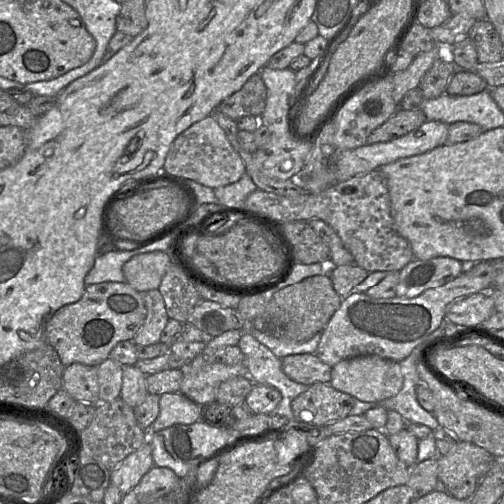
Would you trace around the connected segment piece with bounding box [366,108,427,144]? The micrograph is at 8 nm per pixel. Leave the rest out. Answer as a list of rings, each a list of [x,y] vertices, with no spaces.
[[[398,110],[368,136],[366,144],[388,142],[404,136],[427,121],[421,110]]]

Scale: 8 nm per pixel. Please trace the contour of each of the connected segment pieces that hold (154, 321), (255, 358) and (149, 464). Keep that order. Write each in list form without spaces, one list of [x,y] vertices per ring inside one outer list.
[[[158,289],[139,291],[146,307],[146,317],[138,333],[132,339],[135,345],[160,342],[161,333],[169,319],[164,299]]]
[[[241,334],[237,347],[244,355],[243,365],[254,384],[269,385],[281,393],[281,401],[273,413],[293,420],[291,402],[308,386],[291,380],[282,370],[282,360],[251,334]]]
[[[144,442],[110,471],[110,485],[125,494],[135,487],[153,466],[151,447],[149,443]]]

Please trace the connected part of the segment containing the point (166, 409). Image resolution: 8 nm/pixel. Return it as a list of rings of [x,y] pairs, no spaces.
[[[180,392],[164,393],[159,396],[159,415],[144,430],[151,434],[178,424],[193,424],[201,419],[201,406]]]

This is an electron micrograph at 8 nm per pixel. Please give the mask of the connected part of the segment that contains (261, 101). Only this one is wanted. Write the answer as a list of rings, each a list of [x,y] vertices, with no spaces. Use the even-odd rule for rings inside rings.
[[[260,74],[252,75],[242,88],[224,99],[217,110],[232,119],[260,117],[265,109],[267,88]]]

